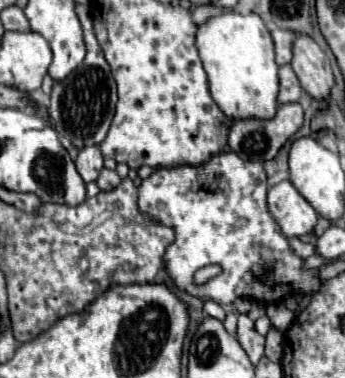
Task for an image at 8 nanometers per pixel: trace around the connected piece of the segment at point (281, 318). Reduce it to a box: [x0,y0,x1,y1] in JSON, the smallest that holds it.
[267,303,295,331]

